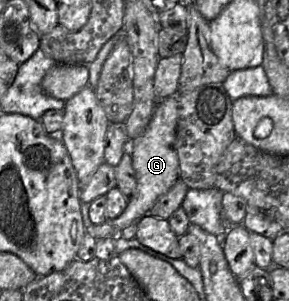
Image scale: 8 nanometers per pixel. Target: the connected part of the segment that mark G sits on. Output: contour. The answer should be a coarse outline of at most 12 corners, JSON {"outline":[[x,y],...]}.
{"outline":[[178,96],[159,100],[130,141],[136,191],[120,216],[86,229],[116,238],[180,178]]}

